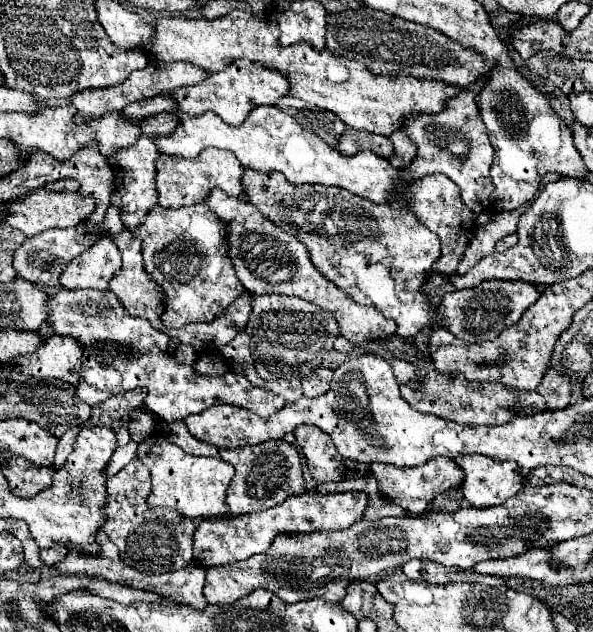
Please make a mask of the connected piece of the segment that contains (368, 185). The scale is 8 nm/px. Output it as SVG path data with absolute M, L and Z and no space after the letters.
M255 107L247 121L239 127L223 123L223 119L213 113L191 117L177 109L173 111L173 115L179 121L177 129L171 135L157 135L157 151L161 155L197 157L205 147L227 149L247 169L259 173L279 171L293 185L319 183L327 187L341 187L373 203L389 203L389 193L393 193L395 185L399 183L399 171L387 159L371 151L361 151L357 155L345 157L329 147L319 135L303 129L297 119L277 107Z

